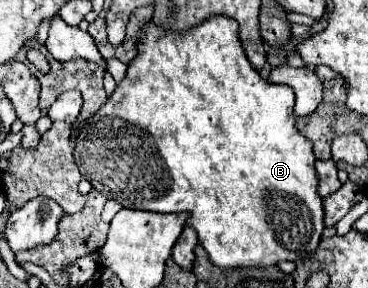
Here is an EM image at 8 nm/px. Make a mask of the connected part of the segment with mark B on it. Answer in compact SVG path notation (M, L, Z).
M210 16L202 24L192 26L184 32L174 32L154 24L152 20L142 28L140 38L136 40L136 56L128 64L124 80L116 86L114 94L106 104L88 120L88 124L78 132L74 146L74 160L80 168L82 178L86 178L94 190L100 190L108 200L120 202L124 208L132 210L152 210L152 212L190 212L188 224L196 230L200 244L210 256L210 262L220 268L240 268L240 266L270 266L280 260L302 260L310 256L322 238L324 230L324 210L322 198L318 196L318 178L314 172L314 154L310 140L306 140L296 130L294 120L294 92L290 86L280 86L264 80L258 70L250 64L240 36L238 22L228 16Z

